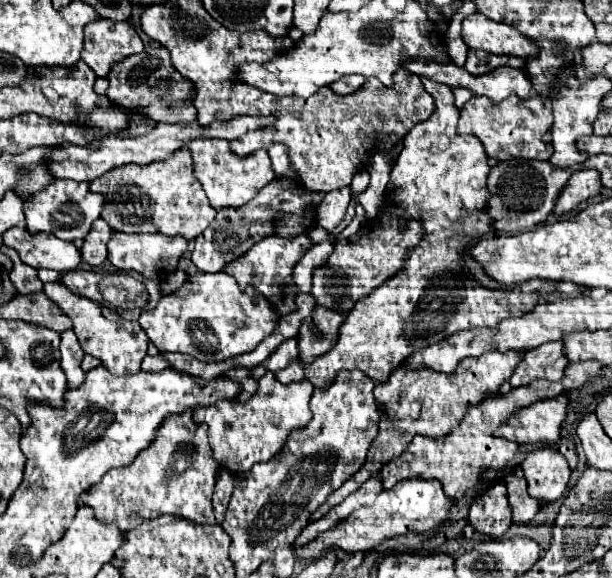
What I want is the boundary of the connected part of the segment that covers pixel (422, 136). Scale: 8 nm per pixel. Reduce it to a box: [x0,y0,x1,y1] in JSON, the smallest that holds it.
[276,77,538,389]

